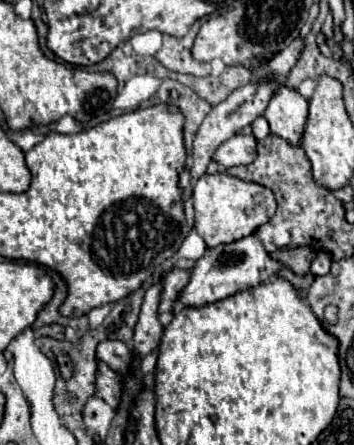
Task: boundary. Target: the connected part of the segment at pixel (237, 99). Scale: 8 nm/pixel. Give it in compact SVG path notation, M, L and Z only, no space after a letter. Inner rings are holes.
M272 79L268 83L248 83L240 89L236 89L226 101L212 107L212 111L204 117L204 121L196 133L196 139L192 143L192 161L194 161L194 165L190 169L192 179L198 179L206 173L206 167L214 155L214 149L218 149L218 145L222 141L230 139L234 133L238 133L242 127L250 125L256 117L262 115L262 109L266 109L266 101L270 99L270 89L274 89L274 85L278 85L278 81L282 81L282 79Z

